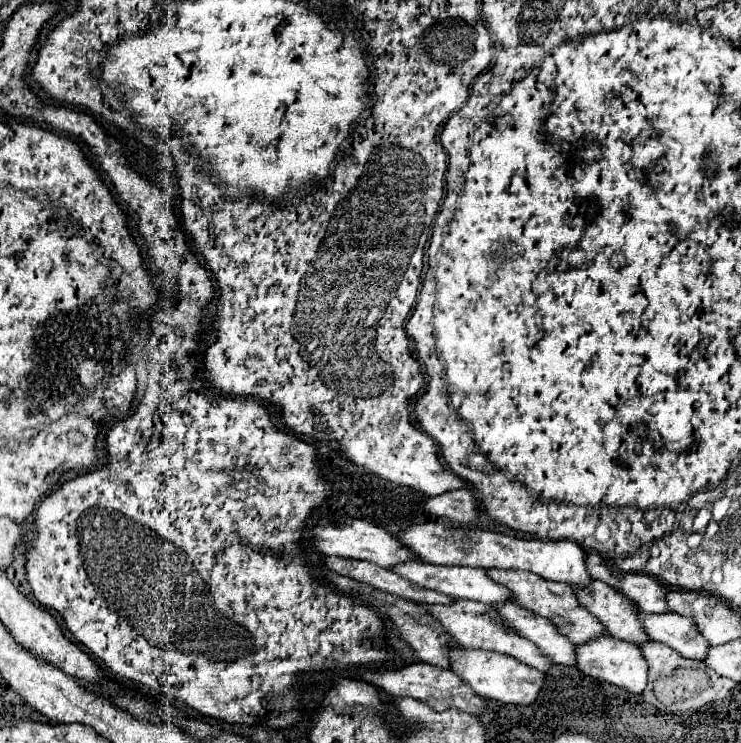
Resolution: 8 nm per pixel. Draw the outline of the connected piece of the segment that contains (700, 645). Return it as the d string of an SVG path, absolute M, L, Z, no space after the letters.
M640 613L640 617L652 641L660 641L672 647L682 657L706 659L710 643L698 633L694 621L690 621L688 617L678 617L676 613L664 613L664 615Z

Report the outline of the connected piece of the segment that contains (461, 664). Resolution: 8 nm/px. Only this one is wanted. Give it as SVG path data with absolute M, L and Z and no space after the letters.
M450 649L450 663L452 671L458 673L478 695L510 705L532 705L538 697L542 681L546 679L546 673L522 665L518 659L510 655L480 649Z

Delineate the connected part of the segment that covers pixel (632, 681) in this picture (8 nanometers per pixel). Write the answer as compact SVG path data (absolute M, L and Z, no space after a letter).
M600 637L594 639L586 645L578 645L576 647L576 657L578 657L578 669L594 679L602 679L608 681L612 685L624 687L630 693L642 693L646 689L648 683L648 665L646 659L640 653L640 647L636 643L628 643L628 641L620 641L614 637Z

